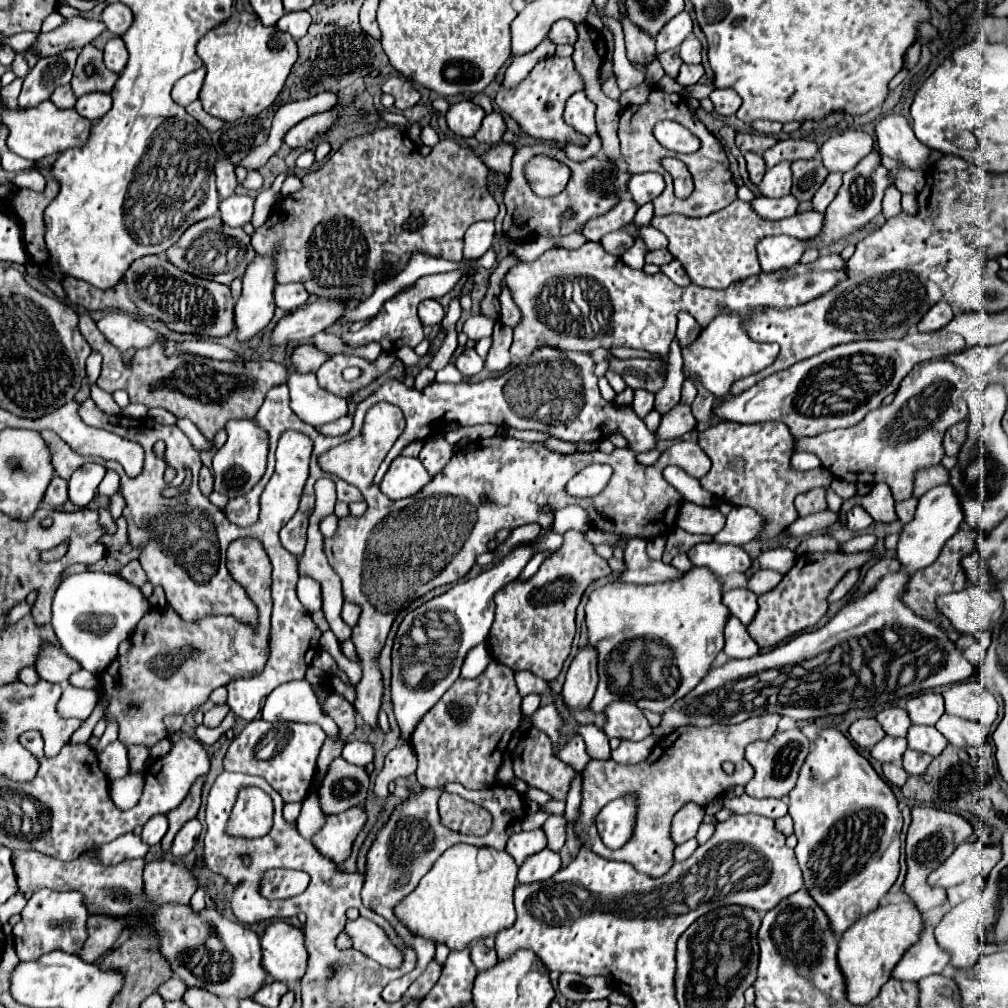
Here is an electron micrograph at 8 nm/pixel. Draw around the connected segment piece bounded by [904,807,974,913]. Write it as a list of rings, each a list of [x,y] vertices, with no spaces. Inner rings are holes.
[[[912,807],[912,823],[910,823],[908,835],[906,835],[908,873],[906,873],[906,881],[904,881],[904,891],[910,895],[910,899],[916,903],[916,907],[922,913],[928,911],[930,907],[946,903],[944,889],[928,887],[928,883],[926,883],[928,869],[936,869],[940,863],[944,863],[952,855],[952,851],[960,843],[968,841],[972,835],[974,835],[972,825],[956,813],[948,813],[948,811],[940,811],[940,809],[932,809],[932,807]]]

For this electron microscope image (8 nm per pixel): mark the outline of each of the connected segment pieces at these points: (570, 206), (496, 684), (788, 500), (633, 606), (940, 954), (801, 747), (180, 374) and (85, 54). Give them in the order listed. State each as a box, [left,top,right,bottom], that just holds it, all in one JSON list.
[[504,145,630,241],[410,661,524,789],[698,421,832,540],[586,567,730,713],[892,922,948,981],[744,729,810,799],[78,315,288,447],[70,45,118,97]]

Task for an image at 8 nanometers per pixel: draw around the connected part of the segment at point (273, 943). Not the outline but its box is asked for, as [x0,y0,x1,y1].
[262,921,308,981]

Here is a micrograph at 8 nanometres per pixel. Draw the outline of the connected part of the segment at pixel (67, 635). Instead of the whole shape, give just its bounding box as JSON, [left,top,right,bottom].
[52,573,152,675]

